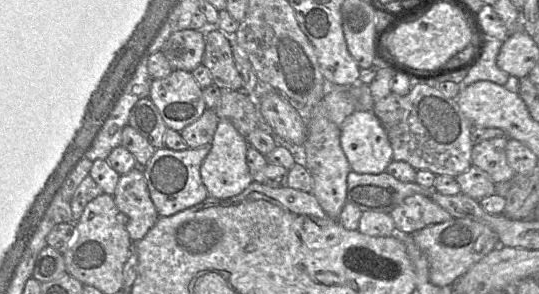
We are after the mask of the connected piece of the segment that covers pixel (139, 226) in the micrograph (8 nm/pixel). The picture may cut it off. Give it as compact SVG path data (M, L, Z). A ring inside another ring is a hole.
M136 166L121 175L112 196L131 240L138 242L160 217L150 197L142 168Z

